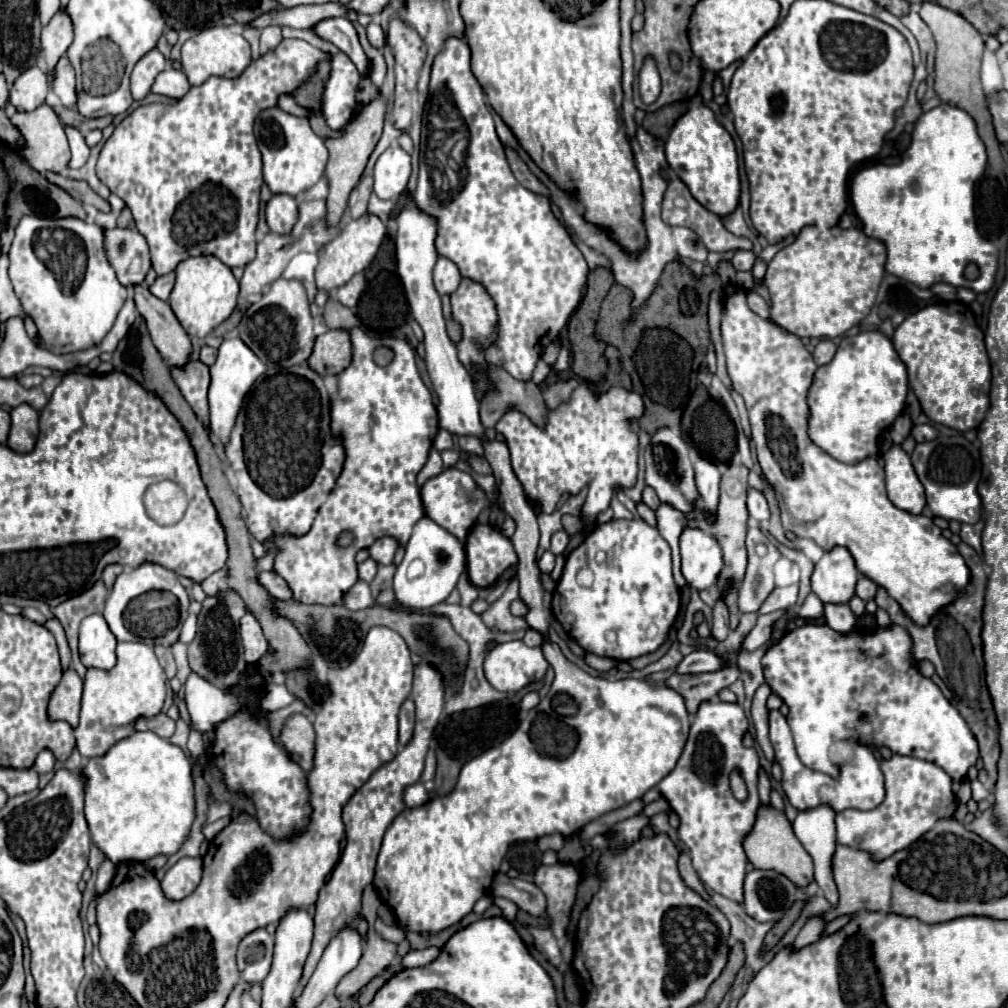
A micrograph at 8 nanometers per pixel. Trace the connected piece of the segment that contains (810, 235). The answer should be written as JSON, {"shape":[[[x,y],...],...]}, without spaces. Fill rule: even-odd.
{"shape":[[[806,226],[796,240],[782,248],[772,262],[768,264],[764,284],[770,292],[772,298],[772,318],[776,324],[786,328],[790,334],[796,334],[800,338],[836,338],[848,332],[852,326],[862,322],[874,300],[876,300],[876,290],[884,274],[884,260],[886,260],[886,250],[884,244],[868,238],[862,230],[858,228],[840,228],[834,226],[826,232]]]}

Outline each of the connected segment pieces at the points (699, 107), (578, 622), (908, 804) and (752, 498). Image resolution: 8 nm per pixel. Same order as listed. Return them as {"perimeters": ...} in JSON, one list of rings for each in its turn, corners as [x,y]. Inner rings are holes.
{"perimeters":[[[[700,98],[690,102],[688,112],[674,124],[666,140],[666,160],[670,168],[688,184],[692,196],[710,212],[724,218],[730,216],[740,204],[740,176],[738,176],[738,154],[732,136],[720,126],[710,108]]],[[[642,518],[636,520],[610,520],[606,524],[598,524],[594,532],[584,538],[584,542],[574,548],[562,572],[562,578],[552,592],[552,612],[564,630],[586,650],[596,656],[616,658],[616,660],[630,660],[642,654],[654,652],[664,640],[666,634],[678,614],[680,608],[680,592],[672,580],[672,560],[670,560],[670,546],[656,528],[648,526]],[[598,550],[606,552],[606,560],[596,564],[594,556]],[[590,570],[590,586],[582,586],[578,582],[578,572]]],[[[892,754],[880,760],[880,770],[886,776],[886,800],[874,810],[844,810],[836,814],[836,840],[850,848],[858,848],[880,862],[898,850],[908,848],[922,834],[932,830],[938,820],[954,818],[956,796],[952,792],[952,778],[936,764],[918,758]]],[[[754,488],[748,490],[748,512],[756,520],[768,520],[770,518],[770,510],[768,510],[768,502],[766,502],[764,494],[754,490]]]]}

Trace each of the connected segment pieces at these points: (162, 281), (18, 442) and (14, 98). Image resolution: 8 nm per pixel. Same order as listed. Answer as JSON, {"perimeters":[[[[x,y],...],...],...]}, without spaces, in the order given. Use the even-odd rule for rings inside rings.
{"perimeters":[[[[170,272],[166,276],[158,276],[156,282],[148,288],[154,296],[158,296],[160,300],[168,300],[172,288],[174,288],[174,282],[176,282],[176,272]]],[[[20,404],[10,412],[10,416],[12,428],[8,446],[16,452],[30,452],[38,438],[38,412],[28,404]]],[[[32,66],[26,72],[22,72],[14,82],[14,88],[10,90],[10,104],[14,104],[16,110],[30,112],[44,104],[48,90],[50,90],[48,76],[38,66]]]]}

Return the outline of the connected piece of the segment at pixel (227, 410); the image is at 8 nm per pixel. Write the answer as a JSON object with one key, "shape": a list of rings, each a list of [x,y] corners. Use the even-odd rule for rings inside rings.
{"shape":[[[224,338],[224,342],[218,348],[218,358],[210,366],[210,390],[208,390],[208,400],[210,400],[210,440],[218,444],[218,452],[222,454],[222,444],[226,444],[230,436],[230,428],[234,426],[234,416],[238,414],[238,408],[242,406],[242,400],[254,380],[266,370],[266,366],[260,362],[260,358],[238,338]]]}

